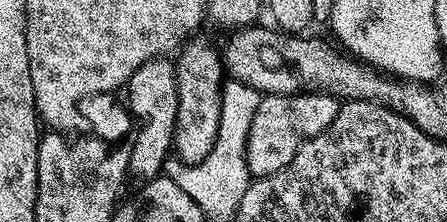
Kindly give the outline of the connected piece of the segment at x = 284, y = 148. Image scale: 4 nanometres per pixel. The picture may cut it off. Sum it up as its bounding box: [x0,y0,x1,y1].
[246,93,339,178]

